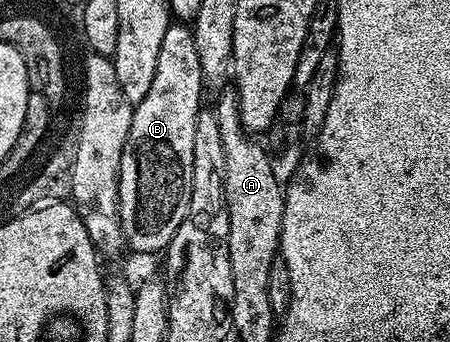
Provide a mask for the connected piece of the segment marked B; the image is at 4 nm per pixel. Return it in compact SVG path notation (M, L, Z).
M173 21L166 28L166 36L162 36L162 52L158 52L158 68L150 92L135 103L120 161L120 227L129 251L137 250L140 254L163 251L174 232L178 232L186 208L190 208L194 124L202 109L200 93L205 90L191 25Z

